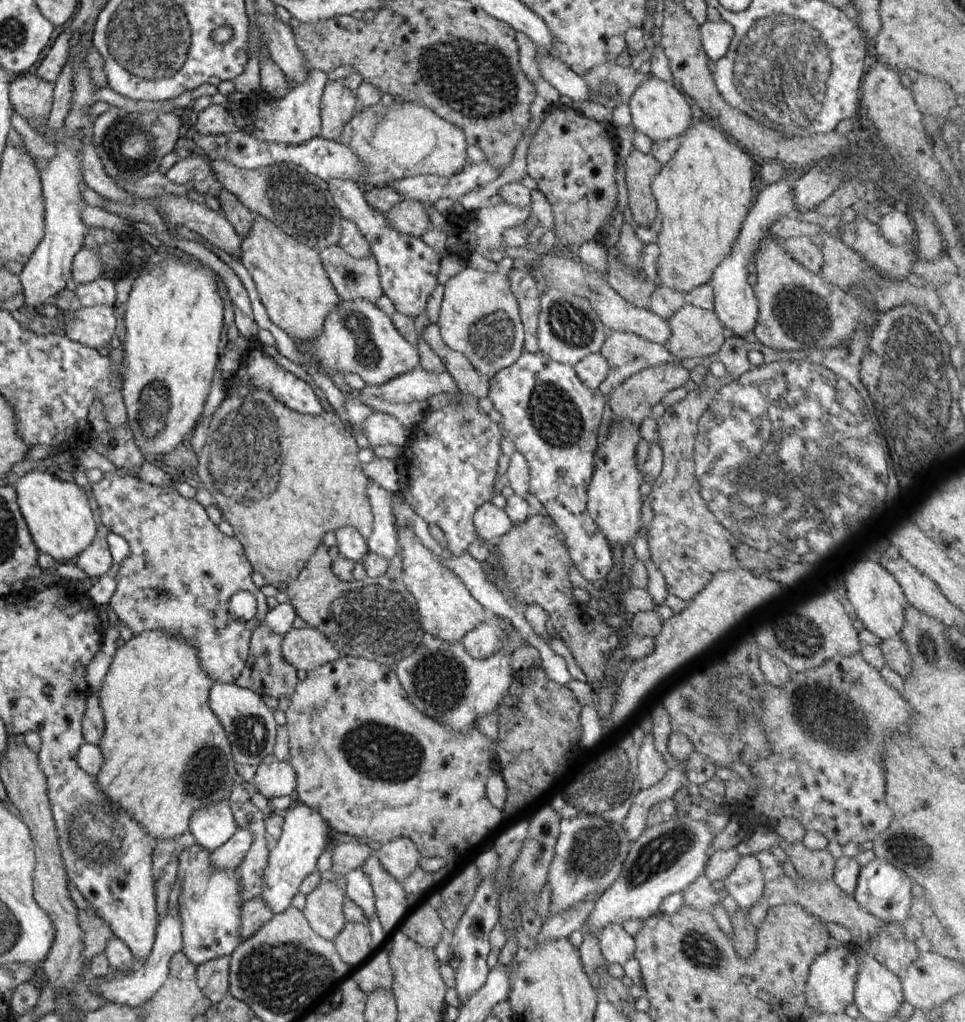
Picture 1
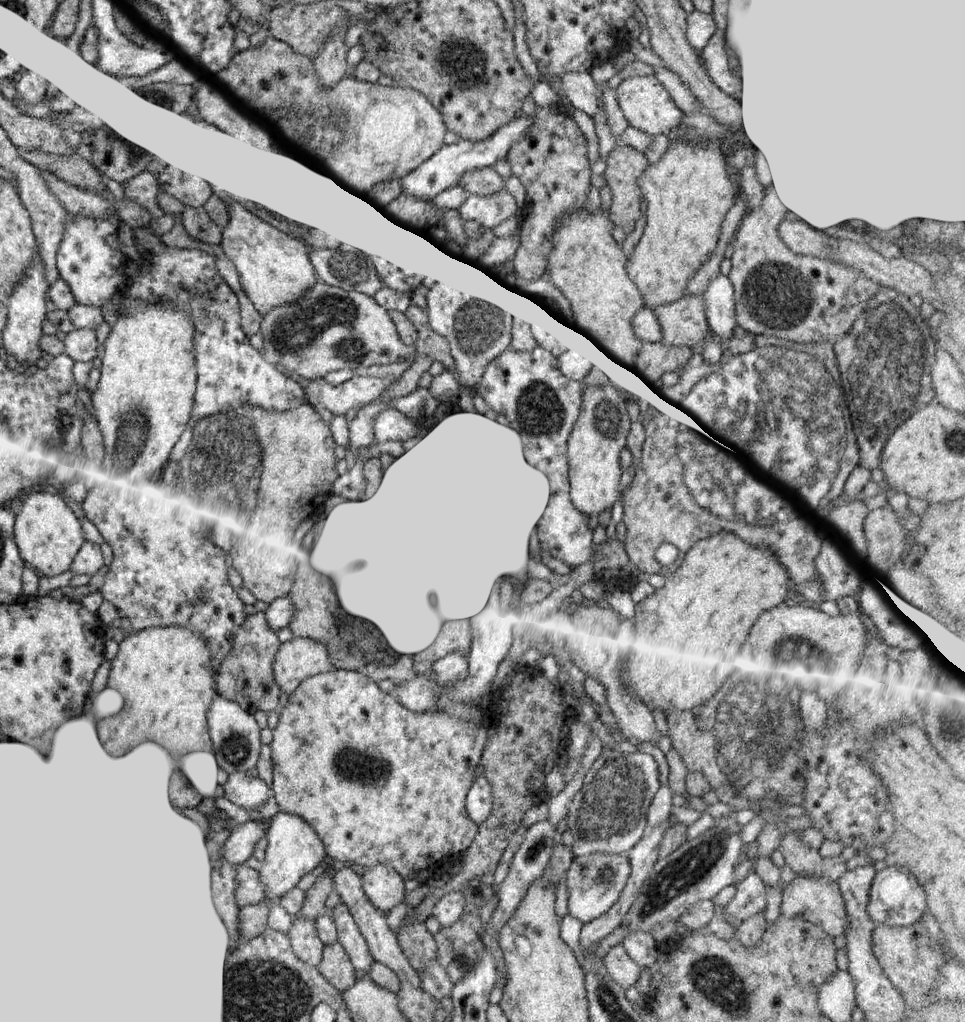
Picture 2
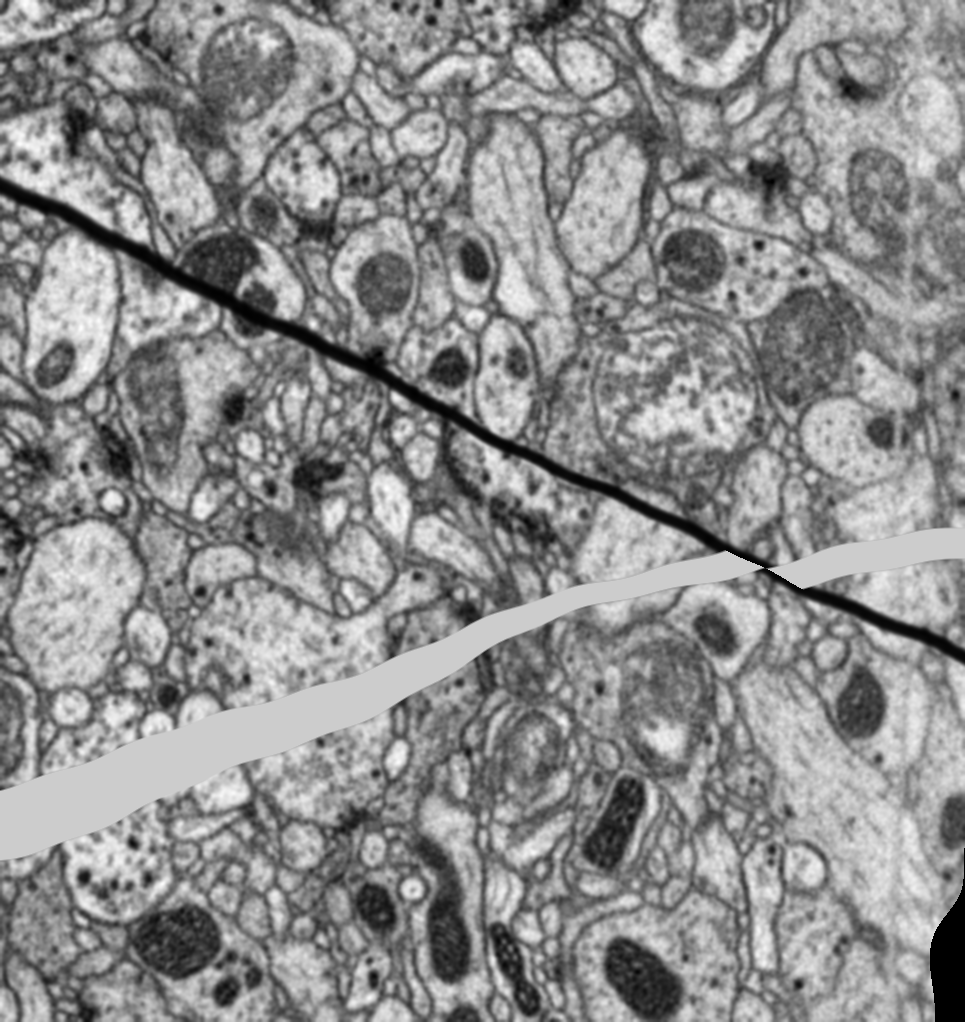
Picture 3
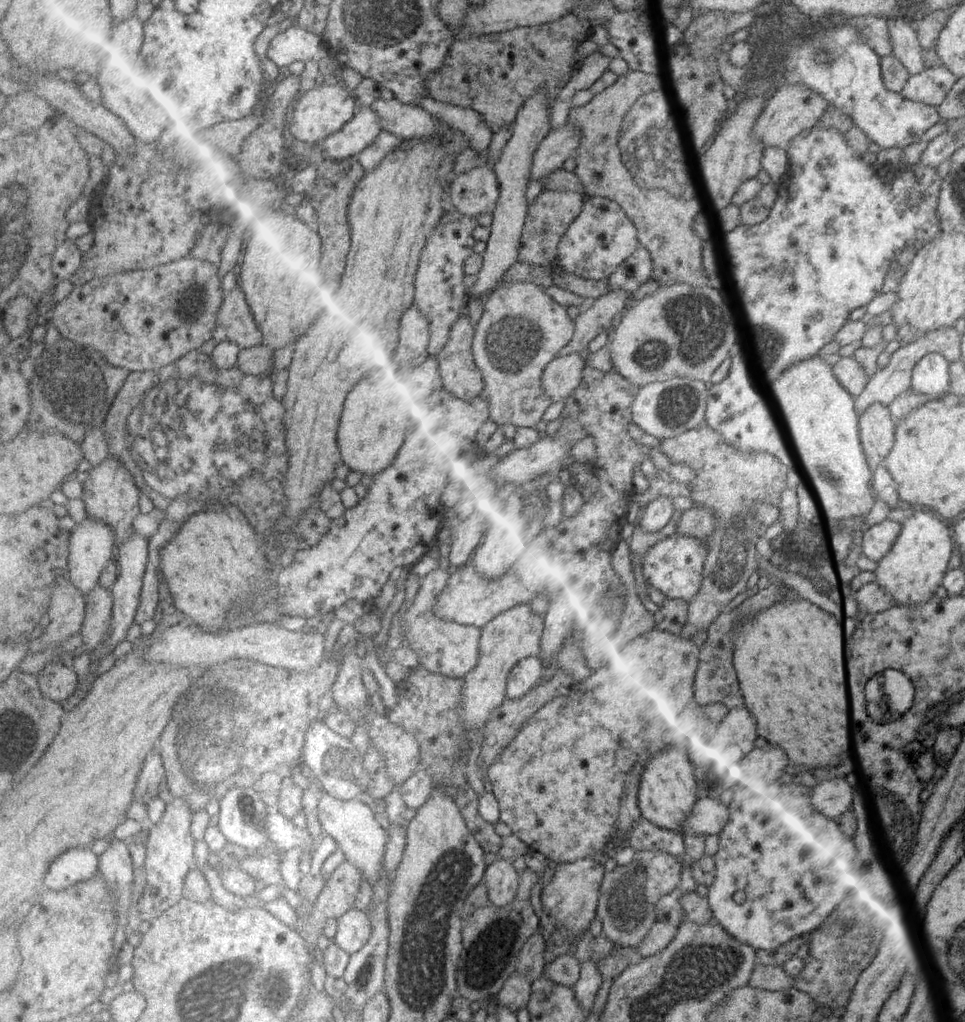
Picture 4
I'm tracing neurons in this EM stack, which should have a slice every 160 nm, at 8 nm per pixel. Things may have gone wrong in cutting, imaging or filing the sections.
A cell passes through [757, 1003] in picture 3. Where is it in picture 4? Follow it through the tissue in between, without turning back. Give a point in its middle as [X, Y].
[126, 1009]

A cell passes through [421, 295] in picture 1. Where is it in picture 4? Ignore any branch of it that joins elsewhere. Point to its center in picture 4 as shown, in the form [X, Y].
[595, 243]

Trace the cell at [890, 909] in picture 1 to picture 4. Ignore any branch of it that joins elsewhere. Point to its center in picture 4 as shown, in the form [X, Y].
[75, 865]

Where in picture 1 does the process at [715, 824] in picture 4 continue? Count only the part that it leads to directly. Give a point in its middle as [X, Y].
[231, 854]

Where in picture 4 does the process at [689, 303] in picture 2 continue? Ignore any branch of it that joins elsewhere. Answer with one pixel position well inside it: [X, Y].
[232, 324]

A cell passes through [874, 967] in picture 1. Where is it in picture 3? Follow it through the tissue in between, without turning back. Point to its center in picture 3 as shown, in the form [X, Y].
[762, 867]

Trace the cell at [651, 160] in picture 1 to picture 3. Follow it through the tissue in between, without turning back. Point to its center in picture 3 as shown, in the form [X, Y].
[556, 132]

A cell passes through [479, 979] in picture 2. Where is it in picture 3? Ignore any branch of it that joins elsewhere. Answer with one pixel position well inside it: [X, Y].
[374, 967]

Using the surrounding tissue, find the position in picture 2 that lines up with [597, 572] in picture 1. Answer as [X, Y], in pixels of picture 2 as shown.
[574, 564]

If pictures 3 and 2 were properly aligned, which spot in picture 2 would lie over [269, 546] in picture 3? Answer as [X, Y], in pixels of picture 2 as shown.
[357, 640]

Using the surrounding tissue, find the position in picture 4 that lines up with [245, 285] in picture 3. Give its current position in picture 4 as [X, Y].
[661, 337]

